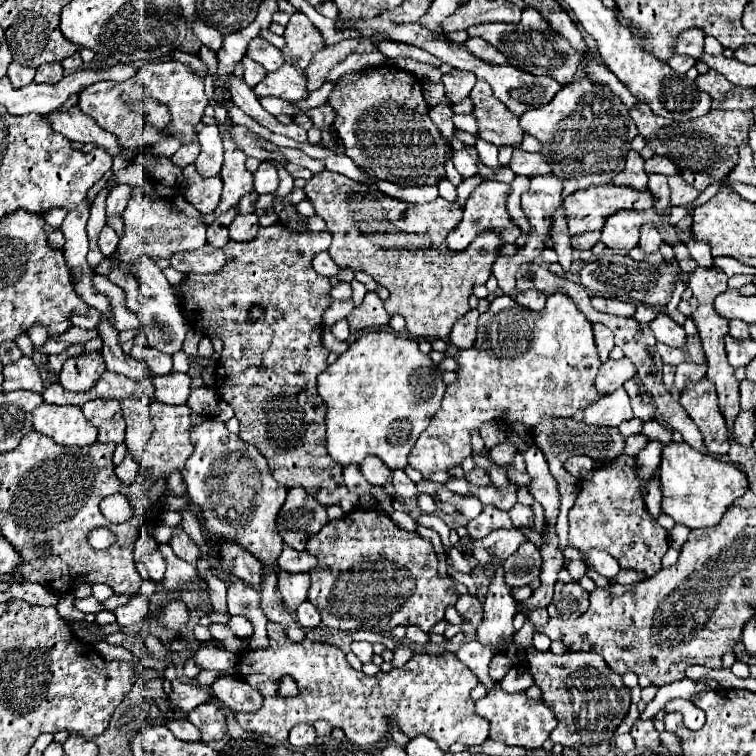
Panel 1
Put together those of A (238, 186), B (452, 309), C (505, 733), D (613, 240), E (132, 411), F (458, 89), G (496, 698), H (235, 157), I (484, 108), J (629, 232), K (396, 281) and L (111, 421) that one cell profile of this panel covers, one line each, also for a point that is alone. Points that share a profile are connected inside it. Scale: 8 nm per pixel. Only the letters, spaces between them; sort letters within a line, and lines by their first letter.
A H
B K
C G
D J
E
F
I
L

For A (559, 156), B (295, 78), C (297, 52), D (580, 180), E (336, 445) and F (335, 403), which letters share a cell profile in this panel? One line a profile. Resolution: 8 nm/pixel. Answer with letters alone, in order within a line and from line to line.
A D
B
C
E F

